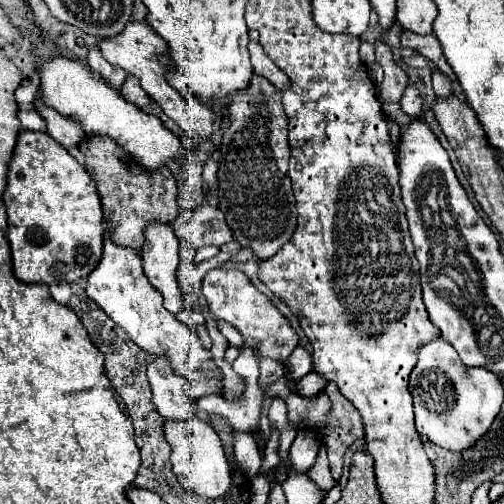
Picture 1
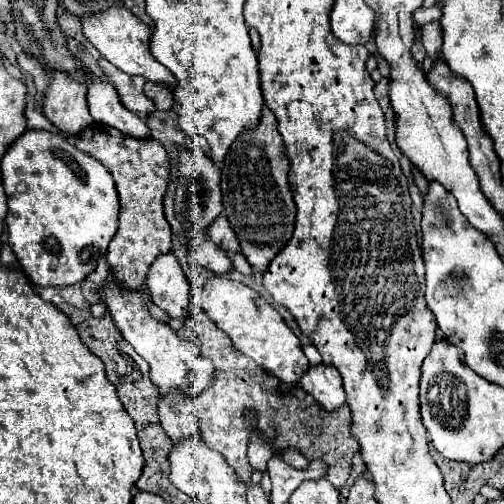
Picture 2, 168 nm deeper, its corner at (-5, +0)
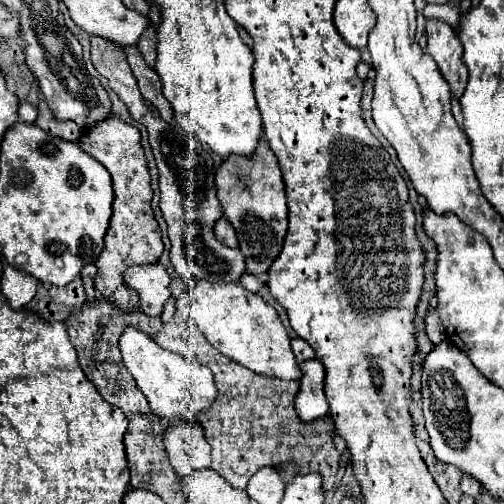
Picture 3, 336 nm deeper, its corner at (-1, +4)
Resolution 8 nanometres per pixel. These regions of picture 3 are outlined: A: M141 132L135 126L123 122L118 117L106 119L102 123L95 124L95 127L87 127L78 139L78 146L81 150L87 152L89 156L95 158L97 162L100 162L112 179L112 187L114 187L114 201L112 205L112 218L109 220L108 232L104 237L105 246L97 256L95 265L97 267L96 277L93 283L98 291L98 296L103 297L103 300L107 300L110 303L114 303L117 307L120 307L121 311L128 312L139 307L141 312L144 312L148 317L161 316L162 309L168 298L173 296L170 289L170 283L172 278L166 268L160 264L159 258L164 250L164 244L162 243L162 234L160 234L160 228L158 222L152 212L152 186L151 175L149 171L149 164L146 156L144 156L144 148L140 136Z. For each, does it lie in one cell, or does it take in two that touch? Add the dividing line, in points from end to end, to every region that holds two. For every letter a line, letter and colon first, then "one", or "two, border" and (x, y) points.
A: two, border (157, 262), (130, 265), (122, 274), (124, 281), (139, 297), (139, 306)

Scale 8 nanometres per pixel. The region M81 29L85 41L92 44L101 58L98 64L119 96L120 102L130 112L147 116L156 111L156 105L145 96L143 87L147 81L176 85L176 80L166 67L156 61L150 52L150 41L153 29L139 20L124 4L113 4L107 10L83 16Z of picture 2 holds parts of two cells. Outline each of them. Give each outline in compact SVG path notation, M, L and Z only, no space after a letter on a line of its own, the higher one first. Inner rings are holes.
M113 4L107 10L83 16L81 29L85 41L92 44L101 57L130 75L142 76L146 81L176 85L176 80L166 67L156 61L150 52L150 41L153 29L139 20L124 4Z
M103 57L99 58L98 64L116 89L120 102L130 112L147 116L156 111L154 102L144 94L143 87L147 81L142 76L126 74Z

